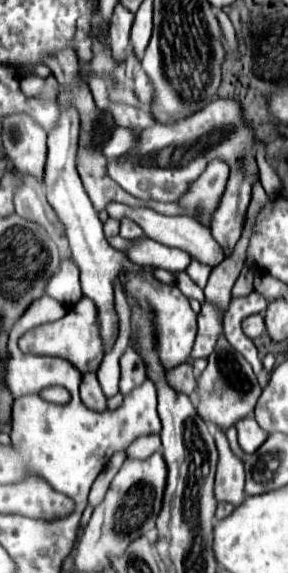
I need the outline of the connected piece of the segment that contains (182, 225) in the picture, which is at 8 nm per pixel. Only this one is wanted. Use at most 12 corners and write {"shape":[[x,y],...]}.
{"shape":[[108,204],[108,216],[132,218],[144,234],[188,252],[210,268],[224,260],[210,230],[188,216]]}

